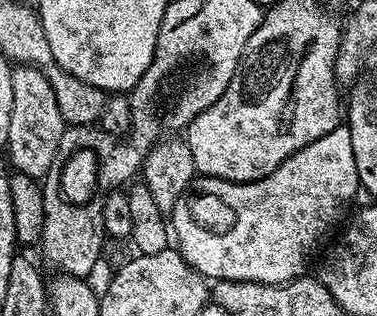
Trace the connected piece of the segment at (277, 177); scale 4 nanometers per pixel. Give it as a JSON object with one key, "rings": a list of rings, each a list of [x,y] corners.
{"rings":[[[339,125],[332,129],[332,133],[312,141],[312,145],[304,145],[304,149],[289,155],[277,169],[262,179],[233,183],[216,177],[195,178],[192,189],[176,201],[172,227],[175,232],[178,230],[177,246],[181,248],[183,258],[207,280],[285,284],[307,274],[306,266],[318,242],[329,233],[338,214],[355,202],[359,188],[356,157],[352,154],[352,133],[349,126]]]}

